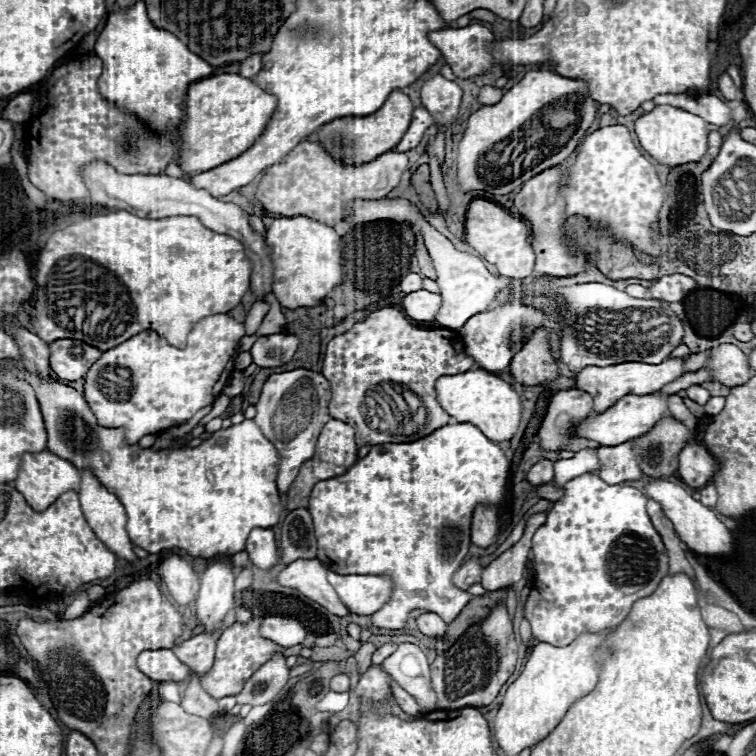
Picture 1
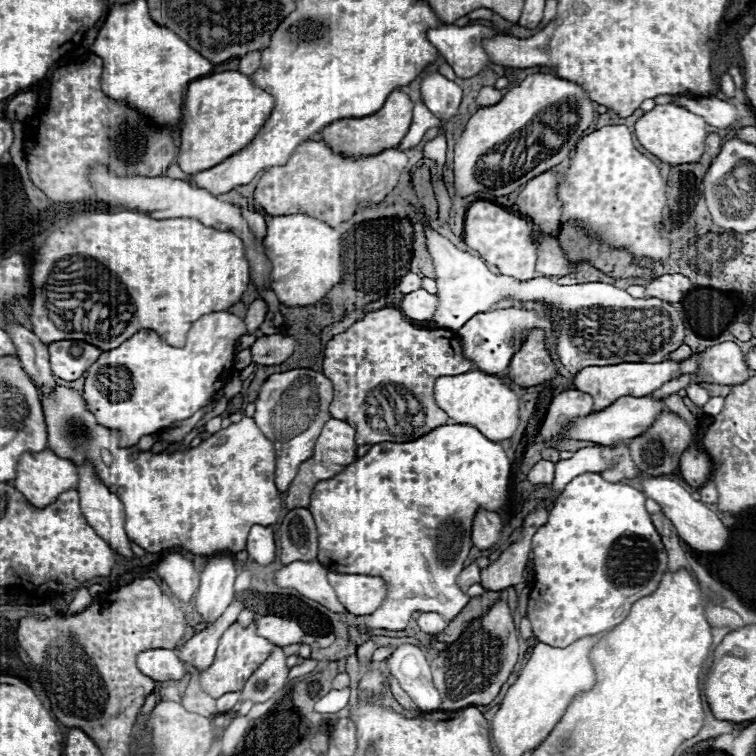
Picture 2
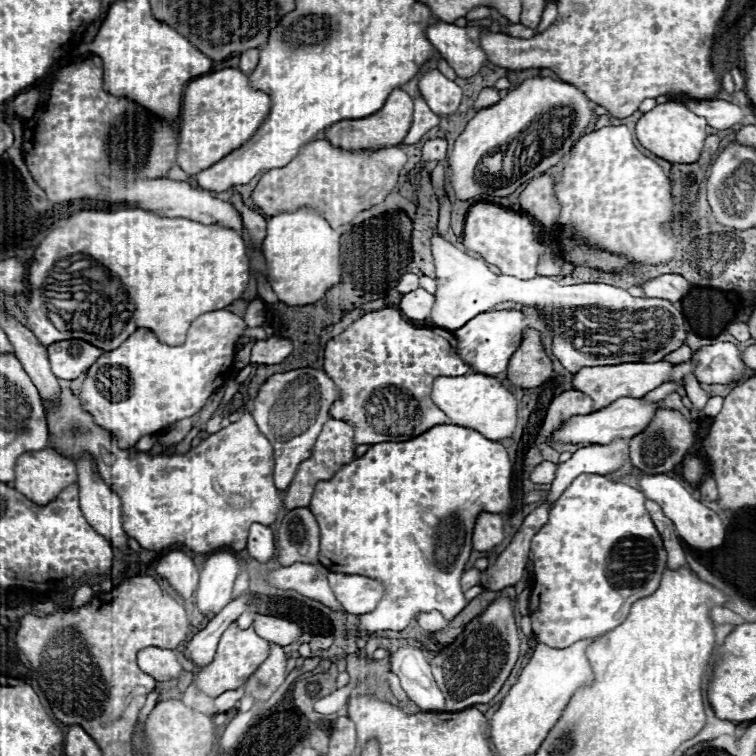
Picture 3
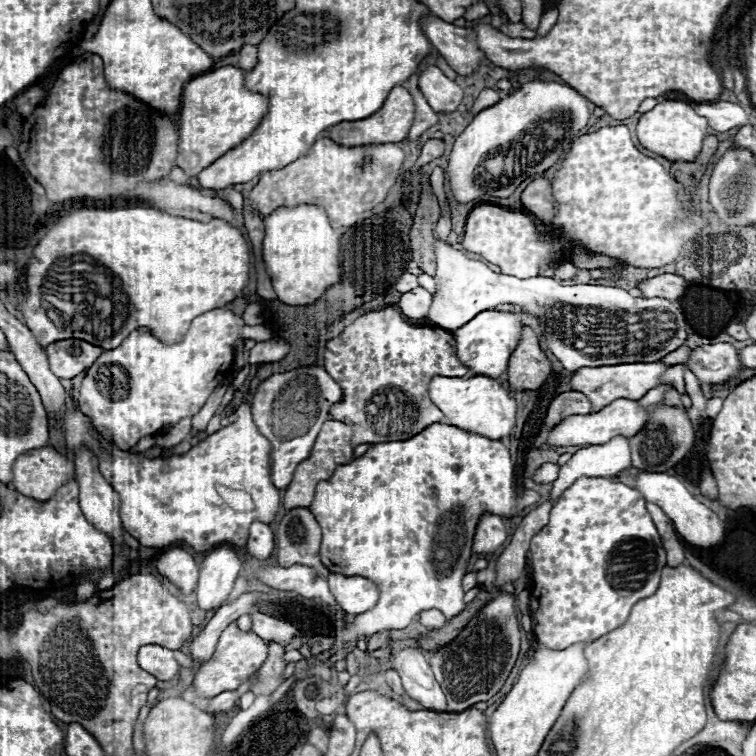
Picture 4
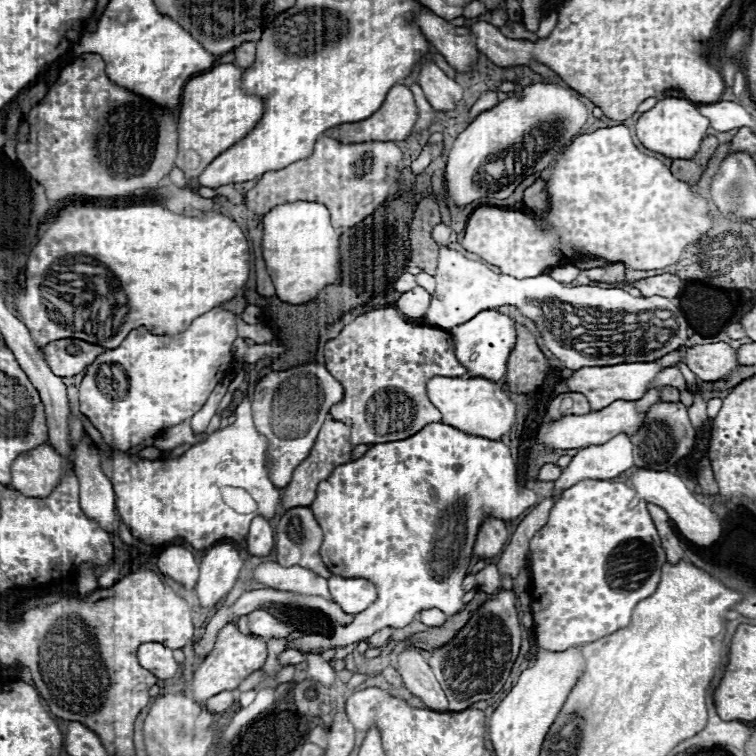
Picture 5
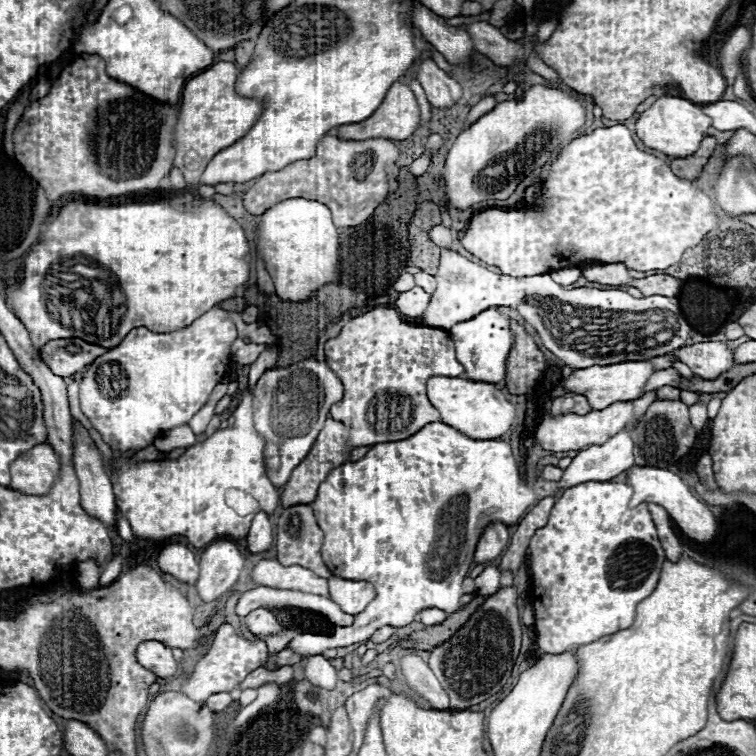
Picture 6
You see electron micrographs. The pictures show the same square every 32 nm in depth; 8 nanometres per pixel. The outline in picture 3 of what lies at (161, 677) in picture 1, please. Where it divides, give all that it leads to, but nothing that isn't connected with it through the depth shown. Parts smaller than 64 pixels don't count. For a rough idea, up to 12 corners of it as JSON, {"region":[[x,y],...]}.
{"region":[[144,648],[142,672],[158,682],[180,678],[176,650]]}

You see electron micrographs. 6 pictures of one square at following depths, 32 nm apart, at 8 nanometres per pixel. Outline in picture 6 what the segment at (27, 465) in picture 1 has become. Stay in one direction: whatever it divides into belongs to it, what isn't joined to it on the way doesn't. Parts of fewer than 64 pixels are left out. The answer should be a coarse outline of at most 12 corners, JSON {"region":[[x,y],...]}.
{"region":[[48,444],[20,454],[12,488],[44,496],[60,474],[60,458]]}

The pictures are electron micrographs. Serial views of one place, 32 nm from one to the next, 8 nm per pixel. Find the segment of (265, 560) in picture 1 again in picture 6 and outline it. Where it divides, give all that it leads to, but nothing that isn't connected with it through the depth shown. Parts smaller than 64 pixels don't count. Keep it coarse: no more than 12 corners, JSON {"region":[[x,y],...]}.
{"region":[[264,512],[248,532],[248,550],[262,554],[272,546],[274,532]]}

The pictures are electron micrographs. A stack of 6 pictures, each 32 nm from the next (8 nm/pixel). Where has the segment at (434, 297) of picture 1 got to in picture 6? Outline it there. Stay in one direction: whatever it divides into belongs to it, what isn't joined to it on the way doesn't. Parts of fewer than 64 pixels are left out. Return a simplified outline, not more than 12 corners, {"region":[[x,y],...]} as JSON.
{"region":[[422,288],[402,292],[396,300],[398,312],[420,318],[430,302]]}

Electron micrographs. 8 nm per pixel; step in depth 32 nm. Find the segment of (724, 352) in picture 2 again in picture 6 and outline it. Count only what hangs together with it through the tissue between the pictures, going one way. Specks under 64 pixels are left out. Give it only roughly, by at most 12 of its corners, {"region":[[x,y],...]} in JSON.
{"region":[[724,342],[682,346],[674,354],[696,376],[716,380],[736,364]]}

